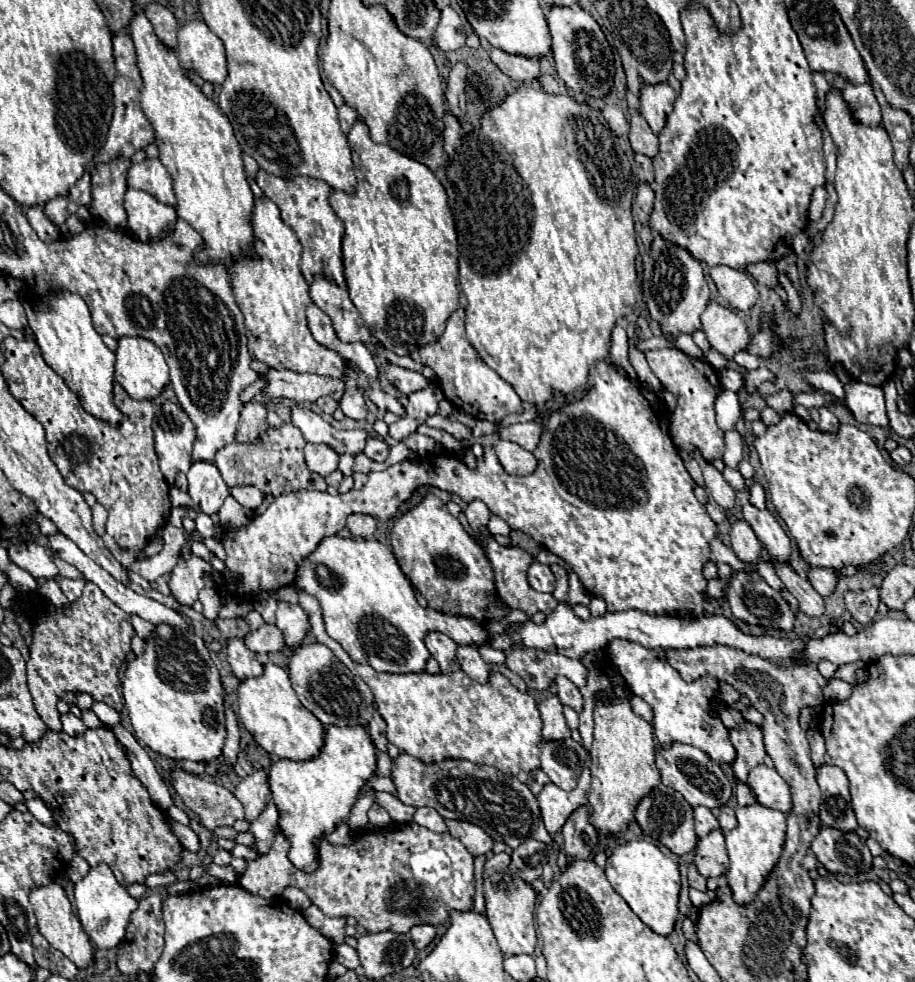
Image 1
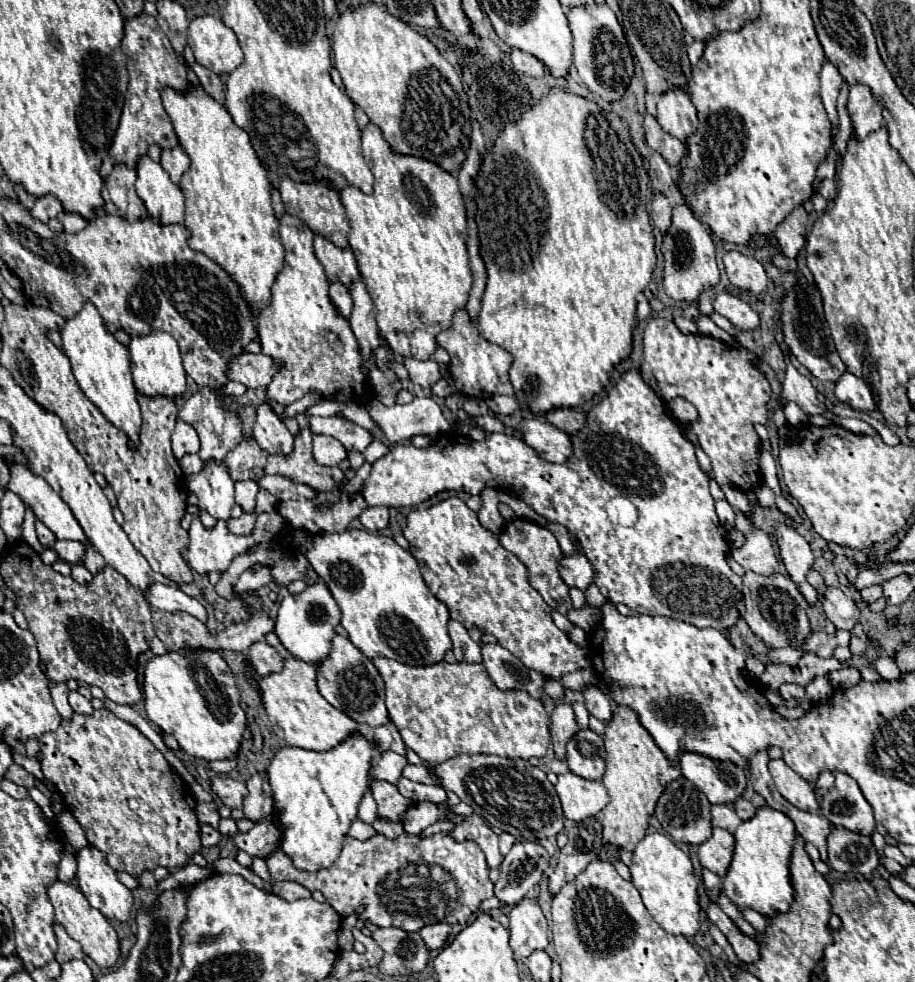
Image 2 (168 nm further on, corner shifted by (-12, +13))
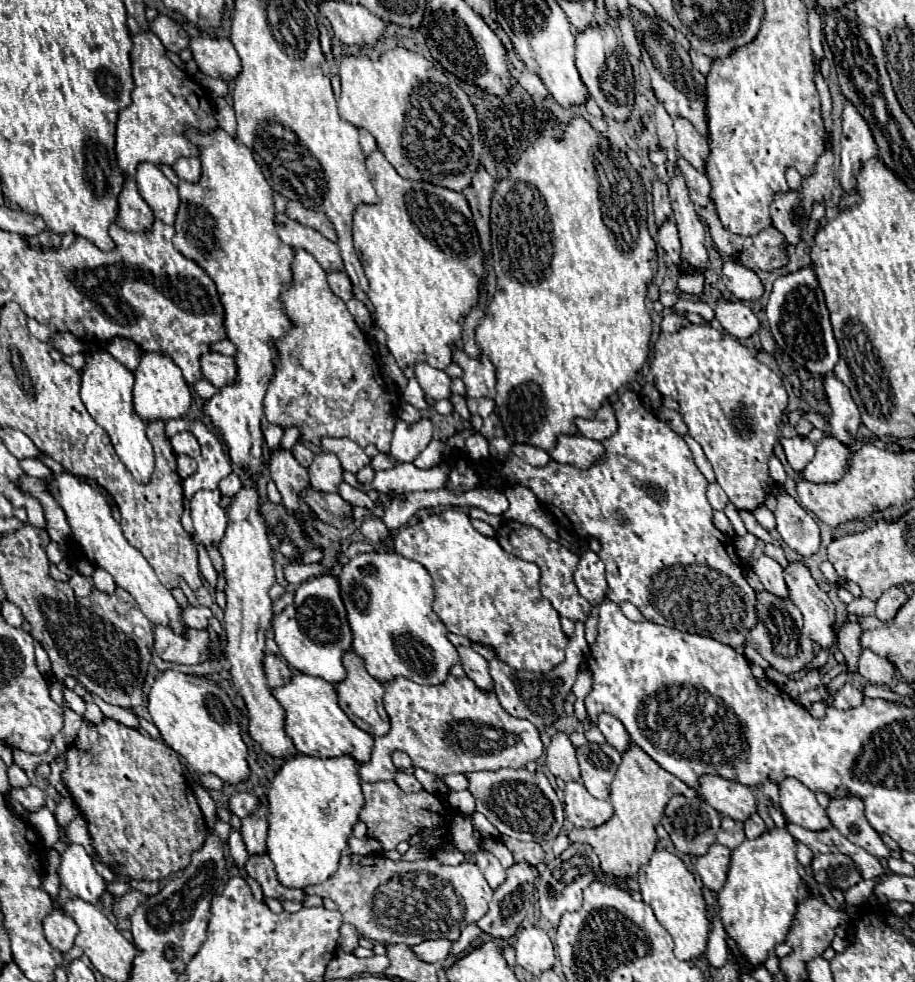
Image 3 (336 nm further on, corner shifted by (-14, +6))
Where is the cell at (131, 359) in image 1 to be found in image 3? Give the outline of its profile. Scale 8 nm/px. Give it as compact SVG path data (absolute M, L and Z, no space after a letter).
M144 352L142 360L134 372L134 410L136 414L148 424L156 420L172 420L172 418L184 418L190 410L190 388L180 372L180 368L172 362L170 356Z

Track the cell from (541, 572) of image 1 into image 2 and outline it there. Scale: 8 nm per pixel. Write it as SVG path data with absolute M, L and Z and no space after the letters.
M578 553L578 555L572 555L572 557L564 557L560 559L558 563L558 573L562 577L562 581L568 585L568 587L578 587L578 589L584 589L592 583L592 565L588 563L588 559Z

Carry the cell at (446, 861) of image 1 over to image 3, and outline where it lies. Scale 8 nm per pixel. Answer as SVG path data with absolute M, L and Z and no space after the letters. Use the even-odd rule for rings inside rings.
M344 854L332 878L308 886L306 892L334 900L344 922L352 924L364 938L406 946L436 938L456 942L468 924L478 922L486 914L492 898L492 888L472 862L462 862L460 866L442 866L434 858L392 862L380 854ZM452 890L464 906L452 906Z

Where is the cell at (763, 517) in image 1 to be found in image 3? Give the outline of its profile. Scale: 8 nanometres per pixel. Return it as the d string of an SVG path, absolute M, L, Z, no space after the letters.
M804 562L788 564L788 568L784 568L784 574L790 590L790 600L804 616L806 634L810 634L812 642L816 642L820 648L834 646L836 608L828 594L818 588Z

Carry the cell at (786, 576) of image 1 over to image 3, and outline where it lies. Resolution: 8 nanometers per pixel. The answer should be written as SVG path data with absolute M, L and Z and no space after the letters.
M846 622L838 632L838 650L846 658L848 672L858 672L858 658L864 650L860 644L860 634L862 634L862 628L858 622Z

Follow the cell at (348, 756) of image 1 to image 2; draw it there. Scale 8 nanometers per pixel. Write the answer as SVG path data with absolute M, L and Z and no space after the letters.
M352 733L338 747L316 753L300 747L282 747L270 767L268 779L276 813L282 823L282 849L298 869L318 871L330 867L340 851L350 823L356 819L360 799L370 781L374 741Z

